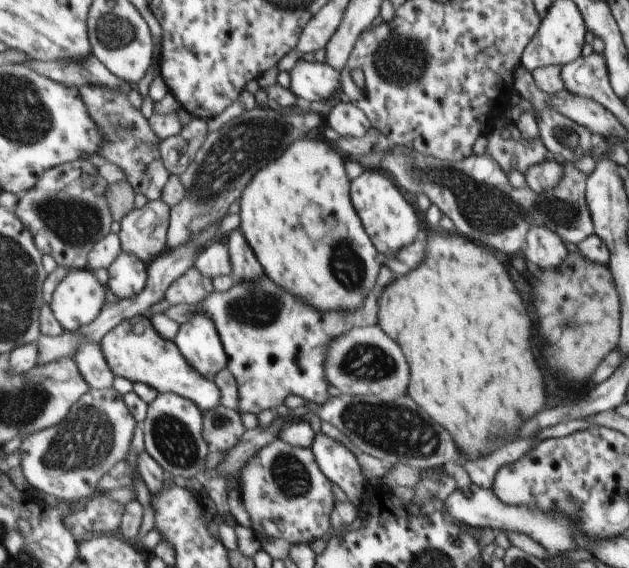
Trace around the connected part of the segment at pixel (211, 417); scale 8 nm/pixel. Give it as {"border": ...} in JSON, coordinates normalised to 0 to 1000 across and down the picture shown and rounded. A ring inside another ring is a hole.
{"border":[[[355,711],[326,722],[321,729],[321,764],[337,792],[362,796],[377,783],[391,759],[383,743],[383,727]]]}

